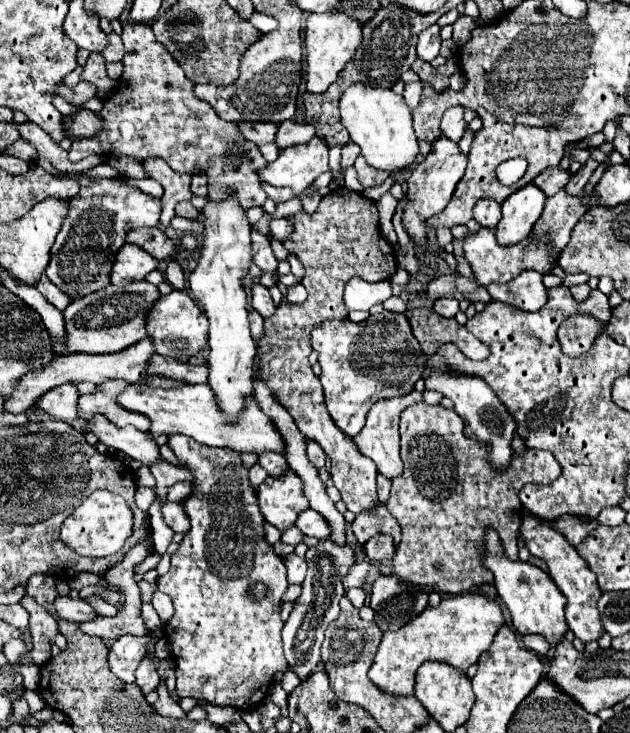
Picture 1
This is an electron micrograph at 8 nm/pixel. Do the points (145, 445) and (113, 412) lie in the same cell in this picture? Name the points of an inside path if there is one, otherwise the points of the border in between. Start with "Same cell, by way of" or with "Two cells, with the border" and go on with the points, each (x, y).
Two cells, with the border (87, 424), (94, 417), (100, 416), (103, 420), (112, 422), (112, 425), (117, 426), (117, 428), (132, 426), (137, 430), (148, 432)

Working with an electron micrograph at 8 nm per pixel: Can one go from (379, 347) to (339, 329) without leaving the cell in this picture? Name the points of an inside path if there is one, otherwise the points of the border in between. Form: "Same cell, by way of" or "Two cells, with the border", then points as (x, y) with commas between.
Same cell, by way of (340, 331)

